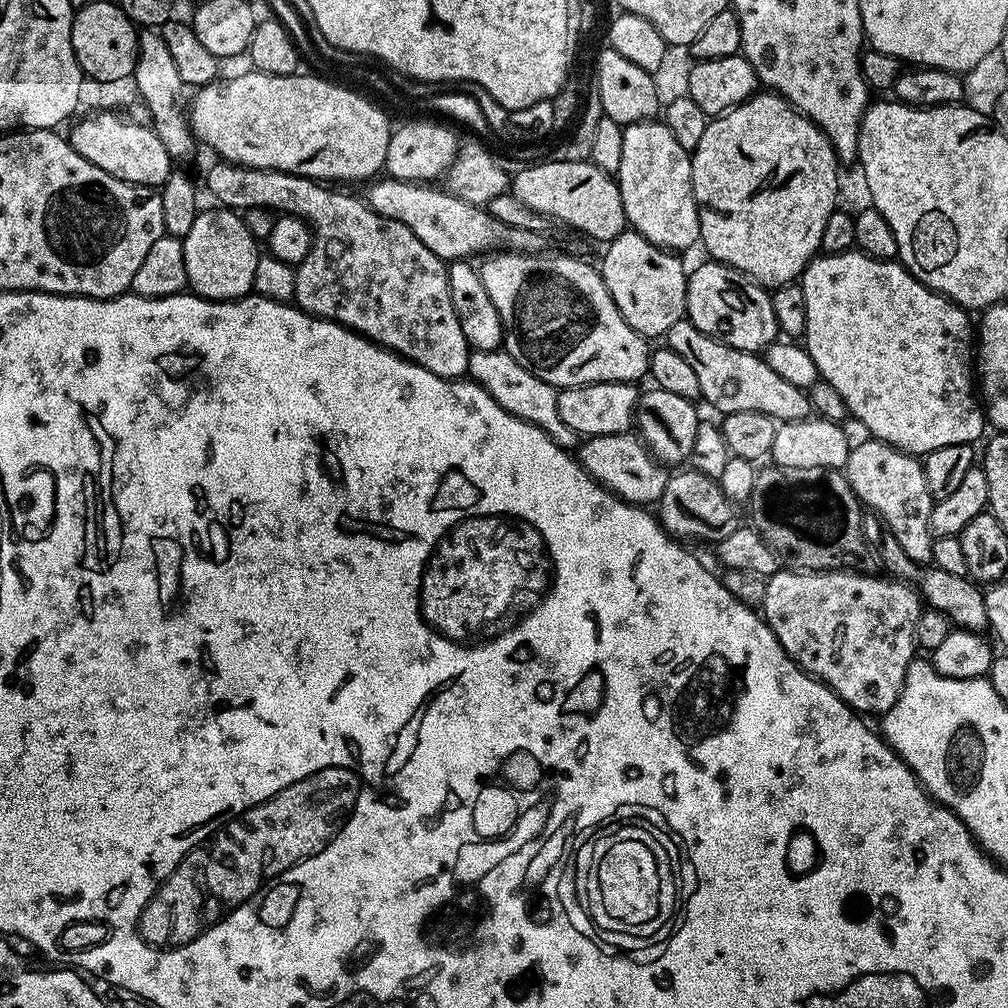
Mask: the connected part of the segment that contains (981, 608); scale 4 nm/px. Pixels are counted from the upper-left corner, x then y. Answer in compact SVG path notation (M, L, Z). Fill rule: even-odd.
M871 510L864 512L862 532L865 545L884 563L885 570L890 575L897 576L900 579L897 581L915 586L923 603L931 611L942 613L957 629L966 632L983 633L989 627L984 593L968 576L949 574L946 570L935 566L925 566L921 561L910 558L910 554L906 554L906 550L902 550L898 538L894 538L888 523Z

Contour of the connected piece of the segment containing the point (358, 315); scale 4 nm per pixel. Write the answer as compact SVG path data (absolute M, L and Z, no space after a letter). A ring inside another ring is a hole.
M217 159L208 168L208 192L217 205L233 210L244 208L273 208L273 213L301 216L312 229L310 254L296 268L296 294L294 303L303 312L334 320L373 340L381 348L388 348L405 360L413 360L418 366L430 370L447 380L459 380L467 373L470 349L466 334L462 334L462 322L454 314L454 302L450 302L448 264L426 245L414 238L414 234L402 222L386 218L369 208L363 199L335 192L335 187L325 186L319 180L295 176L289 172L247 168Z

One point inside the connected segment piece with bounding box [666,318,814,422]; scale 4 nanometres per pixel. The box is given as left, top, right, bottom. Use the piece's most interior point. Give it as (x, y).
(732, 380)

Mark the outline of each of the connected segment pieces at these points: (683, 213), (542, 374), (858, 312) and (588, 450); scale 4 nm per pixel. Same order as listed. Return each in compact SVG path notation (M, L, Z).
M659 119L629 124L622 134L622 166L618 173L624 219L631 231L669 250L697 247L700 219L692 189L692 157L678 146Z
M500 250L479 261L480 281L486 286L486 294L490 294L490 302L494 302L494 310L498 310L502 322L503 351L508 352L518 366L526 366L530 374L542 378L542 382L552 384L557 390L602 382L631 384L645 379L648 376L649 341L624 321L610 290L606 290L599 267L564 252L548 251Z
M859 250L817 255L805 268L804 275L798 282L804 287L806 294L803 343L808 349L810 358L814 358L814 366L818 366L820 379L830 382L830 386L834 386L834 390L842 394L842 402L846 402L849 417L853 421L856 419L868 431L865 433L869 437L886 442L909 454L927 454L938 450L941 446L977 443L976 439L983 434L984 428L986 429L986 412L982 407L981 397L974 387L974 324L973 321L972 324L968 321L969 313L965 309L934 289L926 287L922 282L918 282L918 278L910 275L908 269L896 260L879 260Z
M632 430L587 437L578 449L578 459L590 478L628 504L637 506L652 506L659 502L670 475L669 469L649 452L644 441Z

